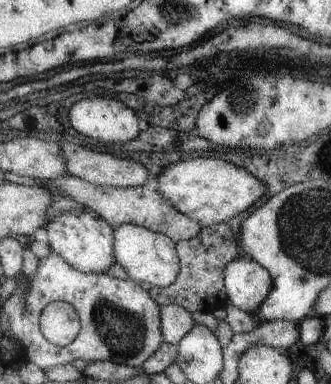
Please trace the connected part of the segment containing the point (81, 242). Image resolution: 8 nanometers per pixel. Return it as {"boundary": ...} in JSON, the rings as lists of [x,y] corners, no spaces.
{"boundary":[[[70,209],[53,214],[43,227],[47,244],[63,261],[81,273],[105,273],[115,262],[113,259],[113,229],[94,211]]]}

